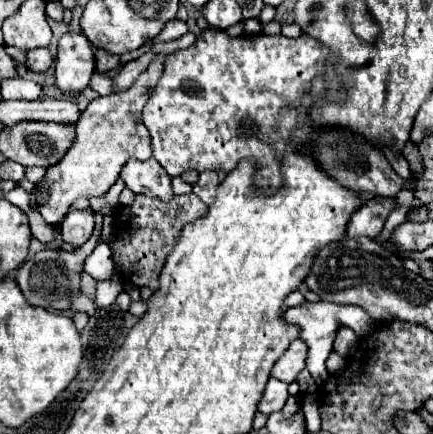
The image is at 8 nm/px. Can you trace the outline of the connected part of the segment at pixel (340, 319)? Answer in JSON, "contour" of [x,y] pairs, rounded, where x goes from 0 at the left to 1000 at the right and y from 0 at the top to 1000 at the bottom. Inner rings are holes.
{"contour":[[[748,691],[721,700],[721,696],[702,696],[693,705],[679,705],[679,710],[661,710],[656,724],[651,724],[656,742],[661,747],[674,747],[674,751],[688,751],[693,756],[693,783],[702,783],[702,793],[711,797],[711,820],[707,820],[707,848],[716,853],[721,871],[744,885],[758,866],[758,853],[748,843],[758,816],[767,811],[767,788],[771,788],[771,774],[781,765],[785,751],[804,751],[813,756],[827,774],[850,774],[855,765],[864,765],[864,737],[836,714],[836,710],[822,710],[822,705],[781,705],[781,700],[758,700]]]}

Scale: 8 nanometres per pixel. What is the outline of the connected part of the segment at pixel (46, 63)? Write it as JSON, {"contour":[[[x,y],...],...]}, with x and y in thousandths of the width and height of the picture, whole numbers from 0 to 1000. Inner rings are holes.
{"contour":[[[83,111],[74,120],[65,120],[60,129],[60,157],[74,161],[74,166],[106,166],[120,147],[125,129],[111,111]]]}

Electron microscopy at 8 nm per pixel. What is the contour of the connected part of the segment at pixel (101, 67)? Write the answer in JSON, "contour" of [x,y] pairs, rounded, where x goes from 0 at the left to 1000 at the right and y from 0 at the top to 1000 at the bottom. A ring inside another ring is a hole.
{"contour":[[[222,115],[222,161],[226,166],[254,166],[277,152],[277,129],[263,129],[240,115]]]}

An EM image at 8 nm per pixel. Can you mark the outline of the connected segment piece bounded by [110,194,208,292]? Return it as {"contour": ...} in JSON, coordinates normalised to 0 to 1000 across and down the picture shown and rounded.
{"contour":[[[314,447],[300,475],[273,475],[259,488],[259,521],[263,544],[254,553],[263,618],[277,627],[277,641],[328,664],[342,659],[346,668],[365,668],[365,636],[374,613],[397,581],[420,525],[453,502],[471,498],[480,475],[453,447],[402,452],[393,465],[374,465],[360,456],[342,456],[333,447]]]}

